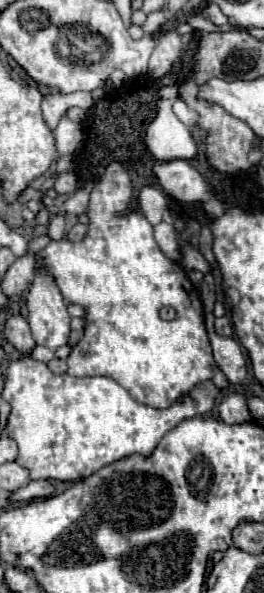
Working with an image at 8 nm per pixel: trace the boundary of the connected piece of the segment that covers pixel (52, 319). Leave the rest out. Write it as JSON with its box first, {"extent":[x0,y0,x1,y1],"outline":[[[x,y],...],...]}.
{"extent":[26,270,70,350],"outline":[[[38,270],[26,298],[28,322],[36,344],[56,350],[68,344],[70,314],[62,294],[46,270]]]}

